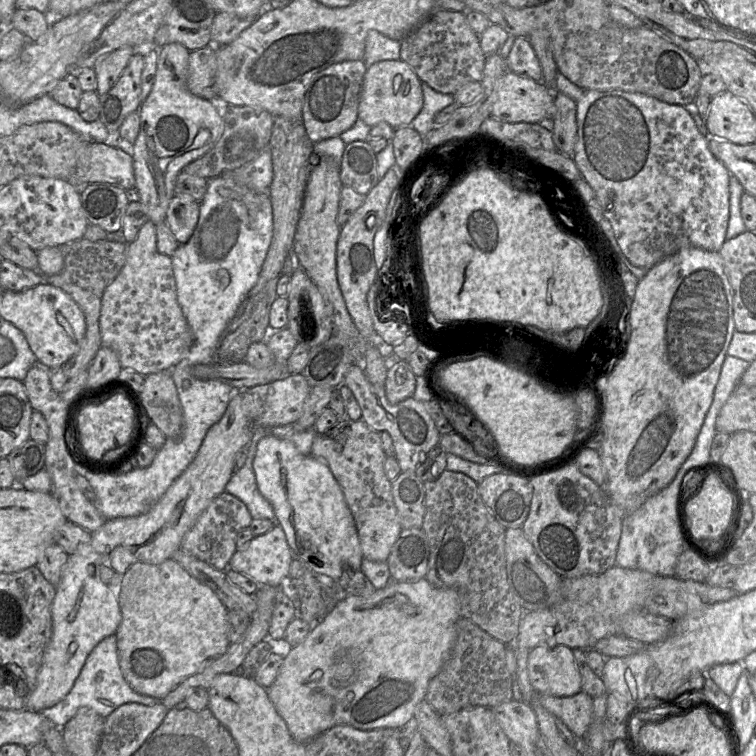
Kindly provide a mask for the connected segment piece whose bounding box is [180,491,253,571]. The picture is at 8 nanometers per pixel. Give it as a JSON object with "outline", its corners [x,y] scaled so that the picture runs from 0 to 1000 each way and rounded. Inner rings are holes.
{"outline":[[[296,649],[276,667],[262,684],[257,696],[243,708],[238,726],[288,754],[298,755],[313,729],[312,712],[315,705],[329,697],[333,688],[324,665],[315,657]]]}

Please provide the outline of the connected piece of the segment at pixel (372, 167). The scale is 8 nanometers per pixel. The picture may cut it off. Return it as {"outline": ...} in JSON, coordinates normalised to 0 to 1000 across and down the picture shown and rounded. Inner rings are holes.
{"outline":[[[485,185],[458,190],[450,214],[452,246],[463,246],[474,255],[485,258],[503,238],[497,204]]]}

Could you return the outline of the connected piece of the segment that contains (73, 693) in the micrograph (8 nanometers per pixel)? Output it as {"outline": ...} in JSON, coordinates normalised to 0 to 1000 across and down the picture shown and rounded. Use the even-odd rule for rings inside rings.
{"outline":[[[148,839],[132,848],[120,861],[93,915],[75,931],[56,939],[69,959],[83,963],[107,935],[119,935],[136,948],[143,948],[160,933],[180,929],[189,933],[205,933],[213,929],[180,915],[165,898],[156,869],[155,841]]]}

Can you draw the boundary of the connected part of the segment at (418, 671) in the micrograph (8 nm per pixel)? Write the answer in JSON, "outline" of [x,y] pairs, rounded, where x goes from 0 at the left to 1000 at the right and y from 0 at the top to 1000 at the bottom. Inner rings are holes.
{"outline":[[[563,765],[549,770],[529,770],[519,767],[511,776],[497,779],[488,788],[459,787],[433,812],[418,829],[413,829],[405,844],[385,857],[374,872],[369,890],[353,910],[353,917],[369,946],[378,955],[388,976],[399,984],[406,984],[422,971],[444,959],[462,959],[476,966],[503,963],[532,963],[538,958],[548,958],[549,939],[560,927],[566,914],[569,899],[579,890],[591,870],[603,844],[603,825],[611,816],[608,788],[602,779],[579,778],[567,771]]]}

